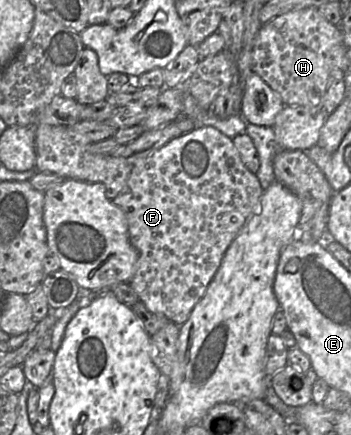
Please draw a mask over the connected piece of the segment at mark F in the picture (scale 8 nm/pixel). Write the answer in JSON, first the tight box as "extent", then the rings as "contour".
{"extent":[112,126,263,326],"contour":[[[209,126],[195,128],[191,132],[171,140],[153,154],[138,160],[133,165],[126,187],[112,201],[124,212],[128,222],[130,242],[138,252],[137,267],[129,284],[150,312],[161,314],[179,326],[187,321],[196,304],[204,296],[231,242],[257,209],[262,193],[263,189],[259,180],[242,163],[232,139]]]}

